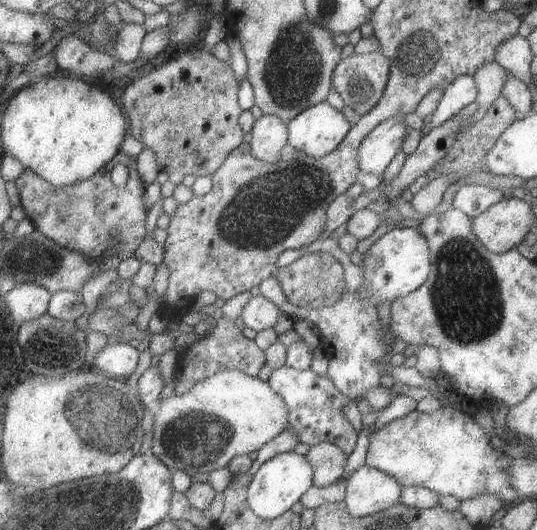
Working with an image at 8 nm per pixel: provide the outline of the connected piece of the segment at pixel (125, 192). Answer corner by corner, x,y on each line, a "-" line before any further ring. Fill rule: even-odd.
122,151
95,178
68,187
58,187
34,170
26,168
17,181
22,207
28,212
36,229
43,231
60,245
96,258
105,269
117,270
126,259
136,257
136,252
148,235
149,212
145,204
147,187
138,173
136,163
138,161
135,157
-
120,163
123,163
130,173
125,186
116,185
112,179
112,173
-
112,227
120,233
122,240
115,256
108,257
106,253
115,246
110,238

